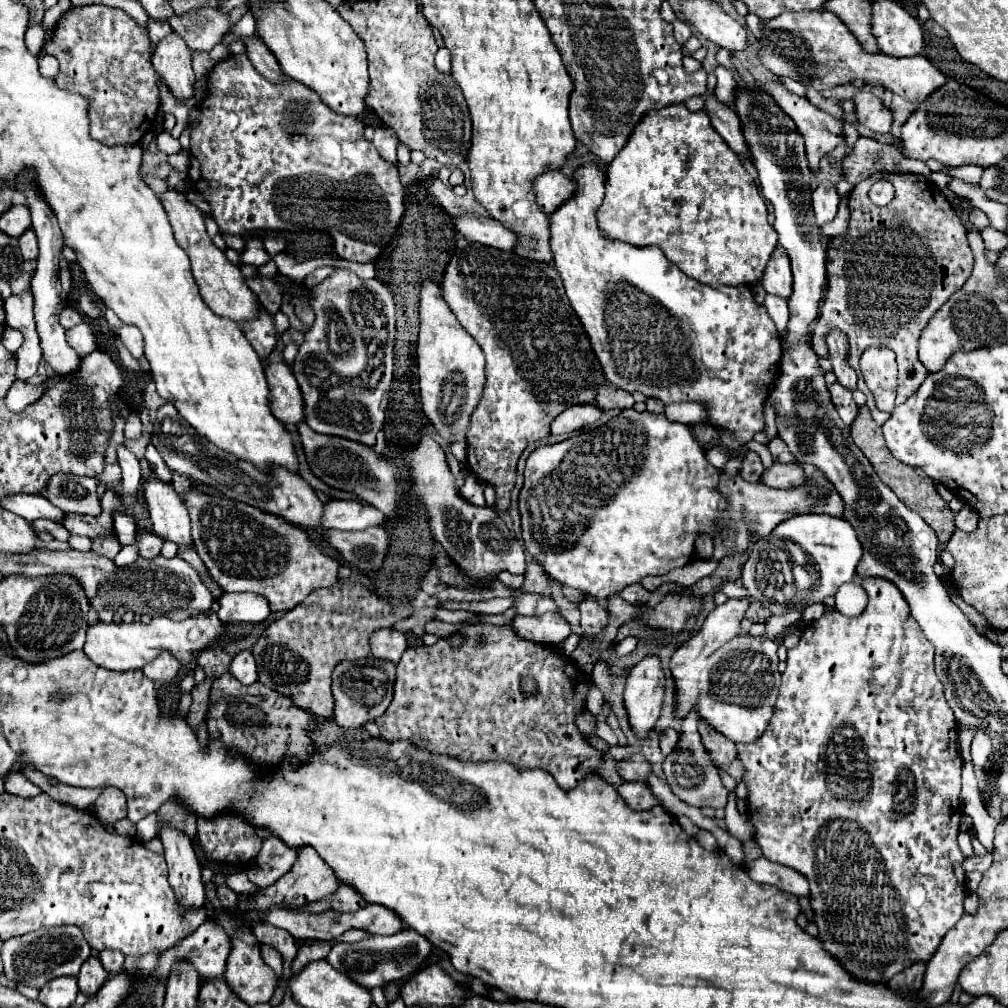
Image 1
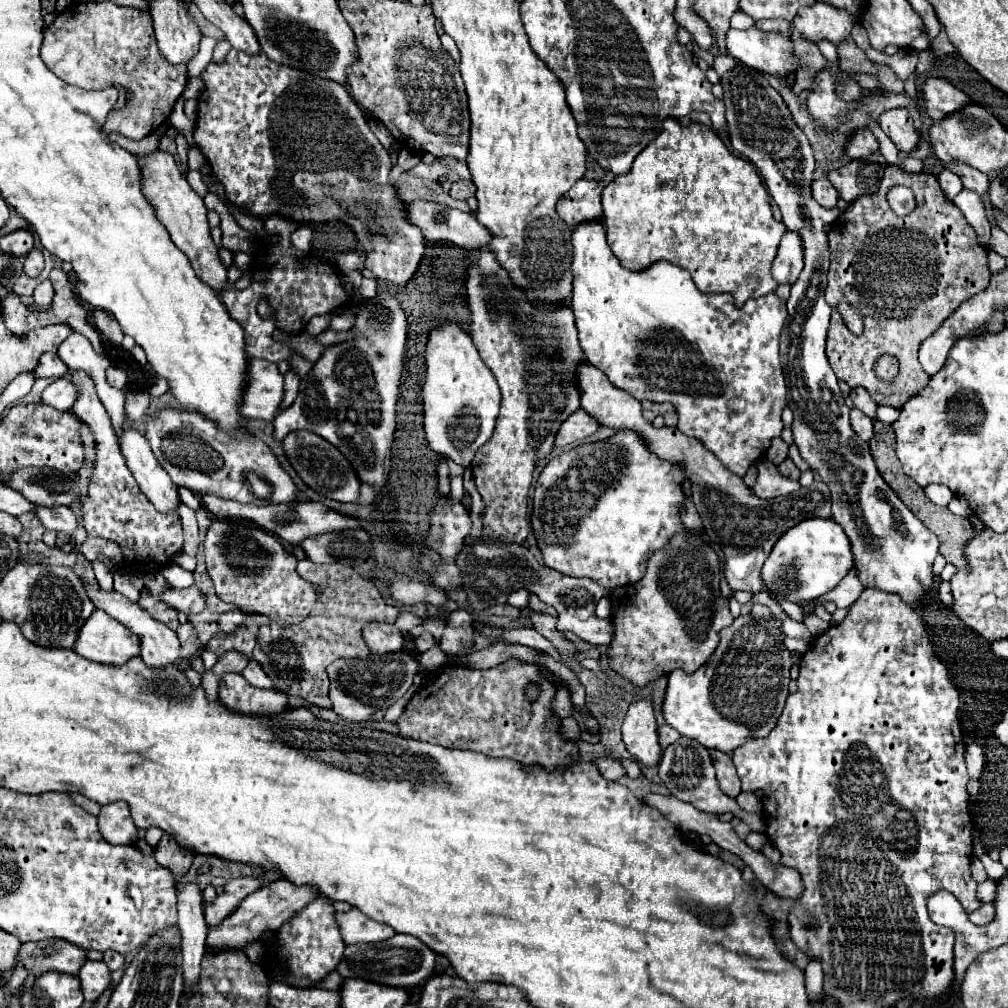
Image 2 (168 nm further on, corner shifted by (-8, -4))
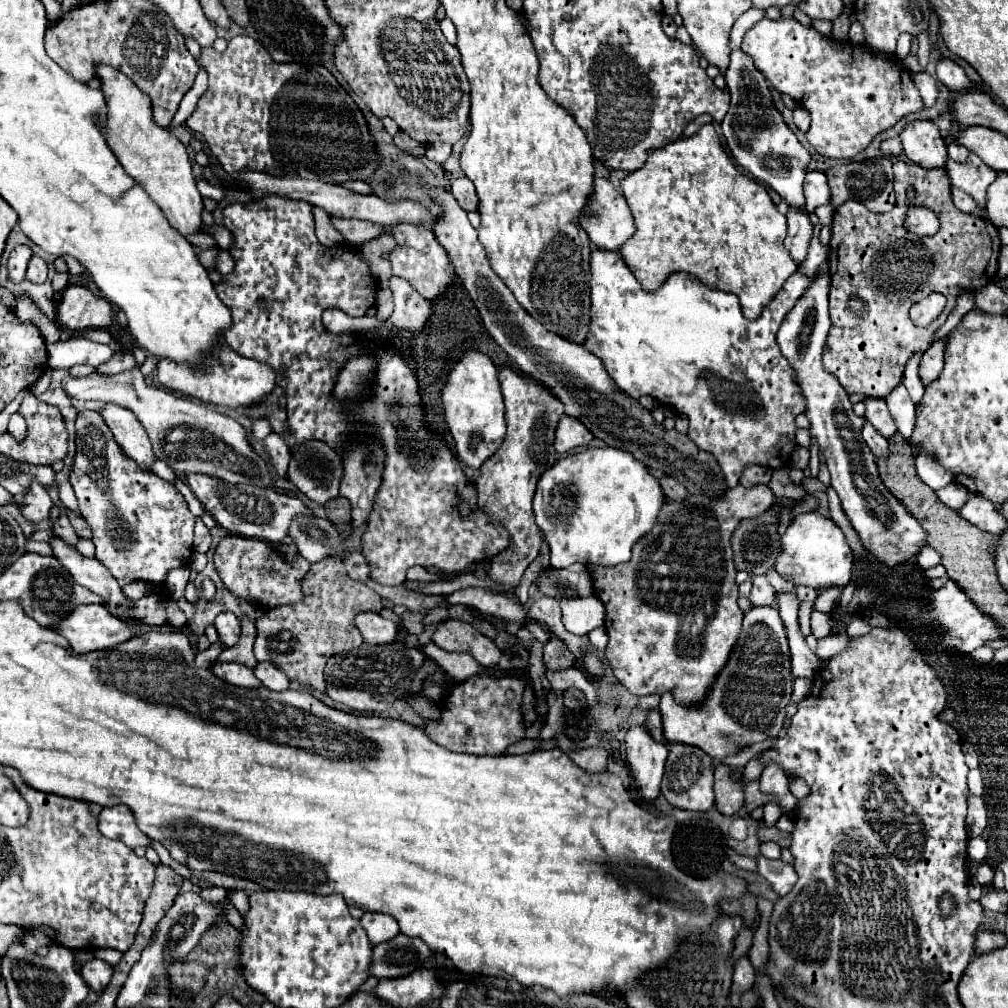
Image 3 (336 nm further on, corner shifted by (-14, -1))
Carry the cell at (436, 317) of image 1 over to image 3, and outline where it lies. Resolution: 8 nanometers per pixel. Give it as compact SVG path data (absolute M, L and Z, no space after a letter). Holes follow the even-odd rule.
M468 351L452 369L448 383L442 389L442 403L460 461L478 469L486 459L490 459L490 455L498 451L498 445L502 445L502 439L506 437L504 403L494 363L478 351Z

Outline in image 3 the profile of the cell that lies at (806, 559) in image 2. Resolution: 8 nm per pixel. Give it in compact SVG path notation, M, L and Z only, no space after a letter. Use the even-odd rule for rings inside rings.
M818 513L796 515L782 535L782 551L776 559L776 571L782 579L794 585L808 585L814 589L844 589L852 577L852 549L842 529L828 517Z

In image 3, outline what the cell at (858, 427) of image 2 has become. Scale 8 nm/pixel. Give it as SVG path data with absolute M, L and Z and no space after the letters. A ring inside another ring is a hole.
M870 423L864 425L864 429L862 429L862 437L864 437L866 445L870 447L870 451L874 453L876 459L888 455L888 441L886 441L886 439L884 439L884 437L882 437Z

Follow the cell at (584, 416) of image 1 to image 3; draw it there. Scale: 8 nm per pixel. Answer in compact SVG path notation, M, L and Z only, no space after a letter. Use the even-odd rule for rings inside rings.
M562 415L562 419L558 421L558 427L556 427L554 449L556 449L556 453L566 453L574 447L588 445L592 439L594 439L592 433L578 419Z

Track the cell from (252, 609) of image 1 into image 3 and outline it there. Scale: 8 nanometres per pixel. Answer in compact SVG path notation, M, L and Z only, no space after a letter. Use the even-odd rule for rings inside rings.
M224 611L216 617L214 621L216 629L218 629L218 637L220 637L220 643L224 647L234 647L240 639L240 621L234 613L230 611Z

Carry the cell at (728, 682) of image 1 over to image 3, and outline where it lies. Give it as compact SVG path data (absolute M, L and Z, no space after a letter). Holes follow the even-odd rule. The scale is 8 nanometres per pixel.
M754 607L744 615L742 635L702 705L682 707L674 701L672 693L662 695L660 715L664 737L670 743L700 747L716 761L738 753L744 743L776 737L784 725L792 681L788 639L778 611L774 607ZM740 643L744 643L744 647L740 647Z

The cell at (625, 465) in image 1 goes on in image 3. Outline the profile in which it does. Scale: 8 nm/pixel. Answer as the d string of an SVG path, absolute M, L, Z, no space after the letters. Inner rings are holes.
M600 447L562 457L542 473L534 495L534 515L550 547L552 567L562 569L572 563L612 567L630 559L632 545L654 527L662 503L658 479L648 475L644 463L626 451Z

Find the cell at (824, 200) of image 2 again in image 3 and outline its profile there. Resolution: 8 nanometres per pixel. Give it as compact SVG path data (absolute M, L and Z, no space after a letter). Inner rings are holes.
M808 171L804 179L804 195L806 195L806 211L814 213L818 205L830 203L830 187L828 179L822 171Z

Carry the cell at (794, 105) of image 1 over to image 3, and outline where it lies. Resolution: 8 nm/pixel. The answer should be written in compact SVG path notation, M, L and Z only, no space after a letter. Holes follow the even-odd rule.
M894 137L894 139L882 141L882 151L884 151L886 157L898 157L898 155L902 153L902 143L900 143L900 139Z

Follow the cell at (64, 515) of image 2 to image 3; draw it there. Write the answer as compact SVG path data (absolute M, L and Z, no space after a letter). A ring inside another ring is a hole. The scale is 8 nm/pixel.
M34 483L34 487L30 487L30 491L24 495L24 501L18 505L20 513L28 521L42 521L42 519L46 519L50 507L52 507L52 499L50 499L48 491L40 483Z

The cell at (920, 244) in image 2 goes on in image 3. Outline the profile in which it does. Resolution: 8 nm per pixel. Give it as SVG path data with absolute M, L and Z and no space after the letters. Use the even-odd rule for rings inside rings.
M904 161L894 163L894 193L896 207L890 213L872 213L858 201L846 201L836 207L832 221L832 241L828 253L830 265L830 321L832 327L828 331L826 347L822 353L822 367L830 371L838 383L844 387L848 395L862 393L866 397L884 399L904 375L904 365L916 351L926 351L930 347L930 339L934 331L946 321L948 313L956 305L956 297L962 289L982 289L996 277L996 261L1000 255L1000 237L998 229L988 221L974 215L966 215L952 203L950 197L950 179L944 169L924 169L918 165L910 165ZM908 187L914 187L916 197L910 199ZM910 205L924 205L934 209L940 217L940 231L934 237L914 237L904 227L904 215ZM930 293L942 293L946 297L946 307L928 327L916 327L910 321L910 307L924 299ZM850 297L858 297L864 303L864 311L856 313L848 307Z

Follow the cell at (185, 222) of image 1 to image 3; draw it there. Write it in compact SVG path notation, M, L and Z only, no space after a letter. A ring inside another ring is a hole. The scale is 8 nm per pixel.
M98 63L96 65L96 79L100 79L102 83L102 93L106 95L106 109L108 109L108 115L106 115L106 123L104 123L104 133L106 133L106 139L108 139L108 145L110 149L114 151L114 155L118 157L118 161L122 163L124 171L136 181L140 183L148 195L154 199L154 203L162 209L162 213L166 215L166 219L170 221L170 225L182 233L184 237L190 235L190 233L198 233L200 231L200 225L202 225L202 219L200 219L200 213L204 209L202 205L202 195L198 193L196 189L196 177L192 173L192 163L190 163L190 157L188 157L188 151L186 147L164 127L158 127L152 119L152 103L150 103L150 97L146 93L142 93L130 79L126 79L124 73L120 73L118 69L110 67L110 65L102 65Z

